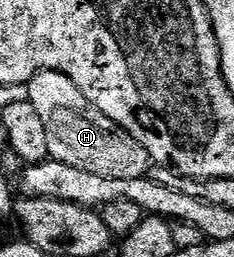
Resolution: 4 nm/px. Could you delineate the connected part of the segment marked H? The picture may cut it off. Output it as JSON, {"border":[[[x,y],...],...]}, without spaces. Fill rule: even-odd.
{"border":[[[38,72],[28,85],[28,99],[36,106],[48,133],[50,159],[64,162],[64,166],[76,166],[76,170],[88,170],[99,178],[117,180],[145,180],[151,175],[152,161],[148,150],[132,138],[112,118],[105,116],[68,78],[59,72]]]}

